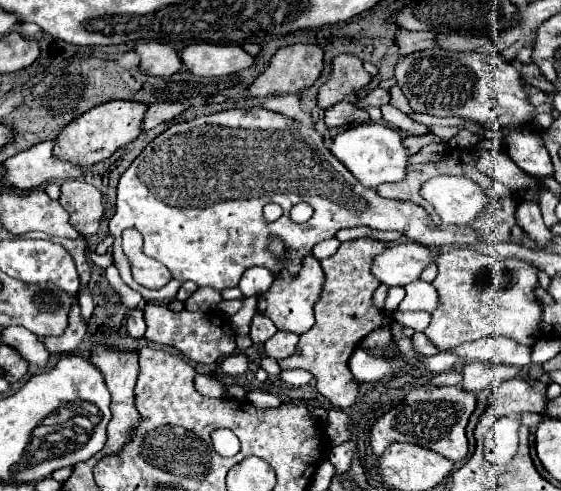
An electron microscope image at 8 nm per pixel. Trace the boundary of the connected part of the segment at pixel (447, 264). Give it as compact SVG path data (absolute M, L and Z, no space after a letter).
M469 248L463 250L451 250L437 256L437 276L433 280L433 286L439 292L439 306L431 312L431 324L425 330L425 336L439 348L447 350L453 346L459 346L463 342L473 342L485 336L509 336L519 344L533 346L539 336L539 322L541 322L541 304L537 302L535 288L537 288L537 268L517 260L517 258L501 258L485 252L475 252Z

